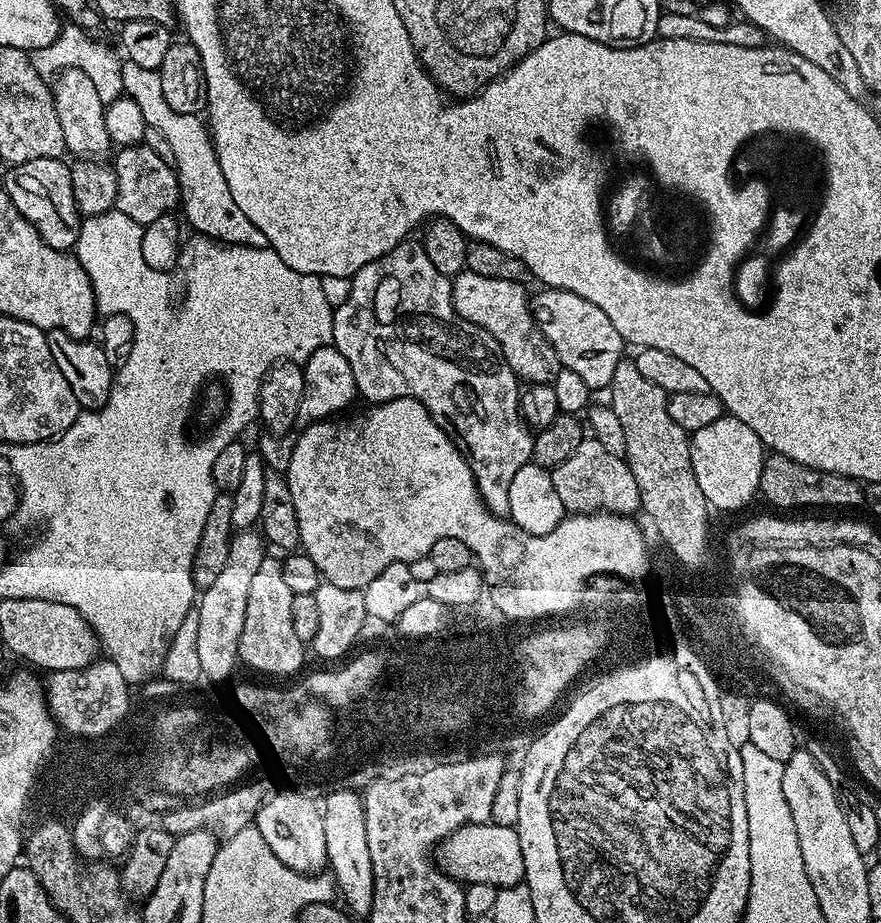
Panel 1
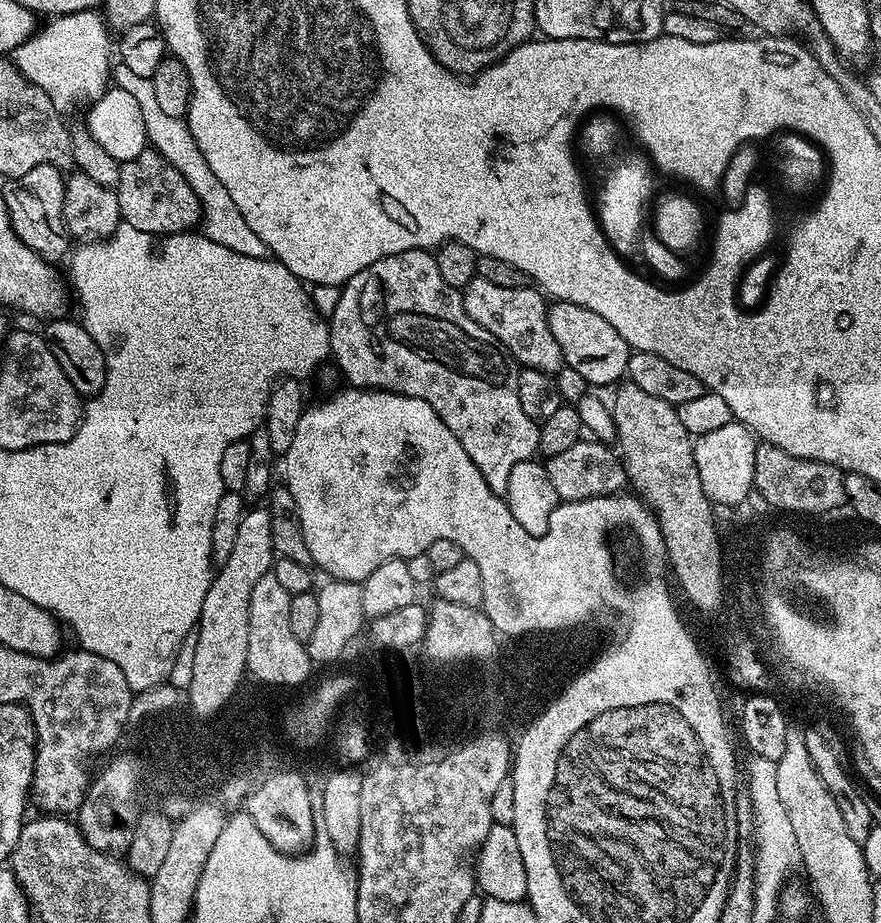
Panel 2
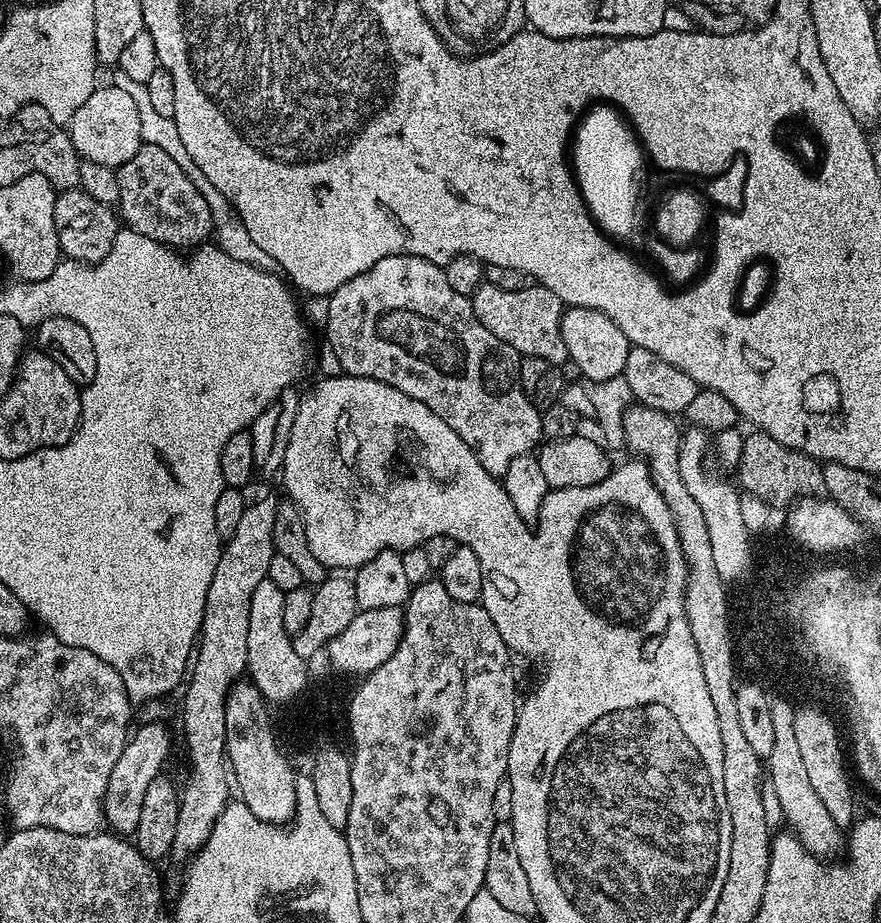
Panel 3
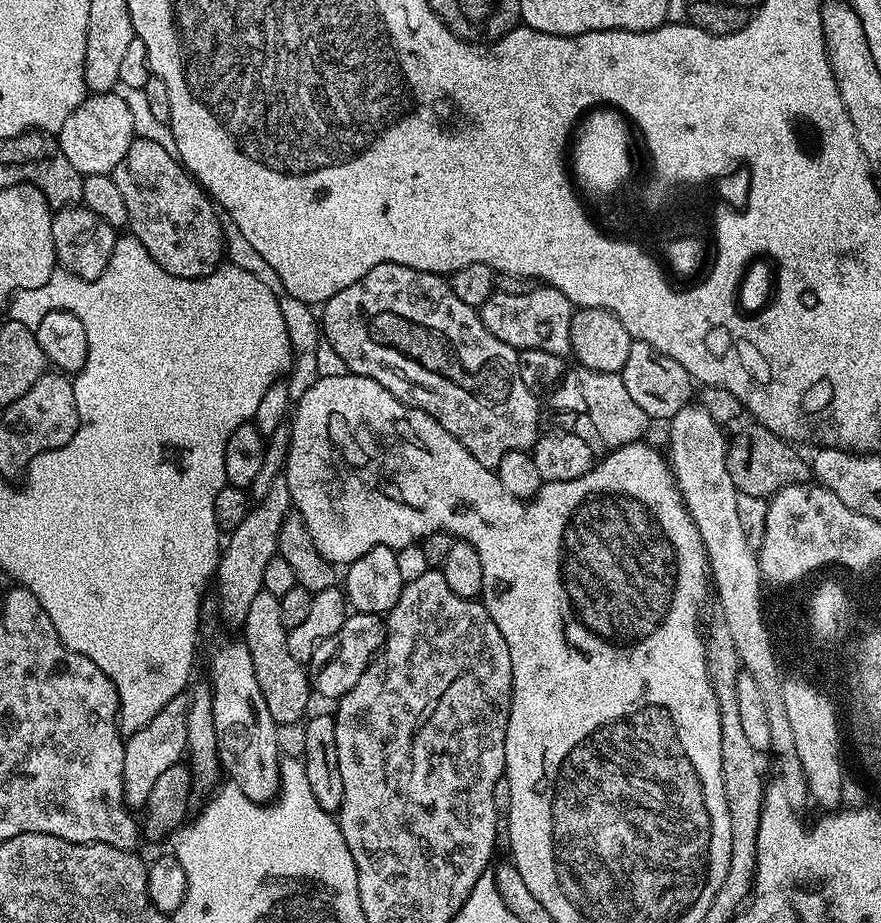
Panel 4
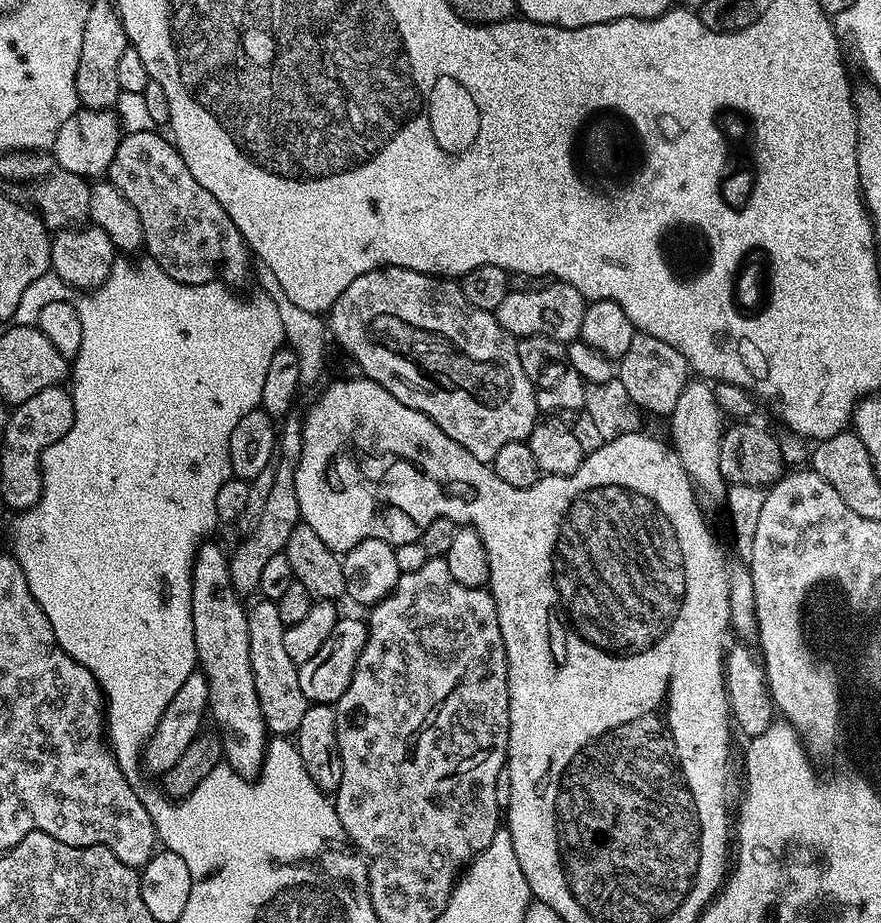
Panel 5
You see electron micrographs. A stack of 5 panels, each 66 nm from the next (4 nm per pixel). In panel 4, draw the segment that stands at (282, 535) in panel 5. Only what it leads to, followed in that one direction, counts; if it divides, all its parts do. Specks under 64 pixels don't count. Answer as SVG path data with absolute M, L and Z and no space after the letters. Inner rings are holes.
M280 475L274 478L266 498L255 501L249 507L244 521L227 537L214 575L214 585L220 591L220 616L226 623L243 625L246 614L250 614L254 598L264 591L262 573L266 571L270 558L278 555L278 530L282 530L282 522L291 511L293 507L288 483L284 475Z

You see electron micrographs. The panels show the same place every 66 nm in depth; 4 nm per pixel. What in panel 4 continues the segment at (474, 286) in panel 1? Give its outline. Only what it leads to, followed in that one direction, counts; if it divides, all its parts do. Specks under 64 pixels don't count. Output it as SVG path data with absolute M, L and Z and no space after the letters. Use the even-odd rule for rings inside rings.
M538 286L528 294L493 292L492 297L478 309L482 322L494 338L502 338L514 349L547 350L550 354L567 357L571 353L570 324L574 305L562 290Z

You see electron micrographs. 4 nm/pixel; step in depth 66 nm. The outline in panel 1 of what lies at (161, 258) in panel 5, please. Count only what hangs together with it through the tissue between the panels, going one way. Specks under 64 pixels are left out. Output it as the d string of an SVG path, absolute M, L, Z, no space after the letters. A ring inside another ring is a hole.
M143 142L121 147L118 152L114 161L118 182L115 211L145 226L171 213L181 203L179 182L171 163L164 161Z

